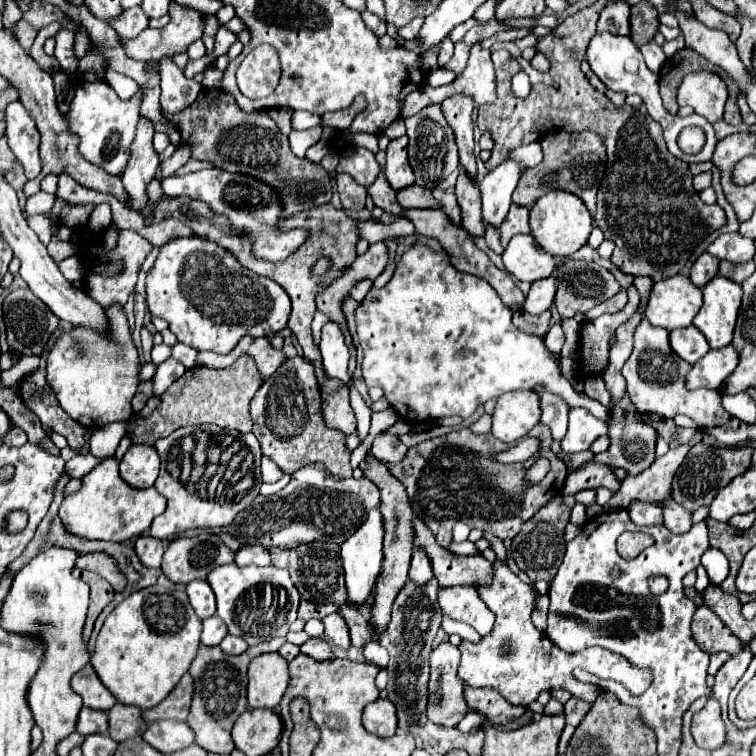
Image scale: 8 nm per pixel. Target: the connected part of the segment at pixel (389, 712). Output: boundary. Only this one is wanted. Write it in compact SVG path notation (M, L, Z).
M377 699L363 711L363 727L377 737L393 737L397 729L397 709L389 699Z

